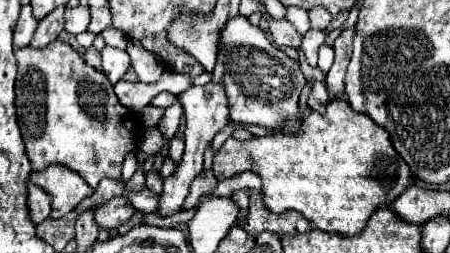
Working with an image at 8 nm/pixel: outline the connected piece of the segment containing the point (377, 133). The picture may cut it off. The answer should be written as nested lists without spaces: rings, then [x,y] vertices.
[[[331,100],[325,114],[311,112],[309,116],[305,116],[301,132],[297,136],[277,132],[271,136],[253,138],[245,142],[229,138],[225,146],[221,146],[221,152],[215,154],[213,160],[215,178],[217,180],[233,178],[235,174],[241,174],[245,170],[251,170],[261,176],[263,200],[271,212],[283,214],[295,210],[303,214],[307,220],[311,220],[315,228],[323,232],[337,232],[343,236],[359,234],[367,226],[367,220],[377,208],[395,202],[395,198],[413,184],[413,174],[405,164],[405,160],[397,156],[385,128],[373,124],[369,116],[353,112],[347,100]]]

